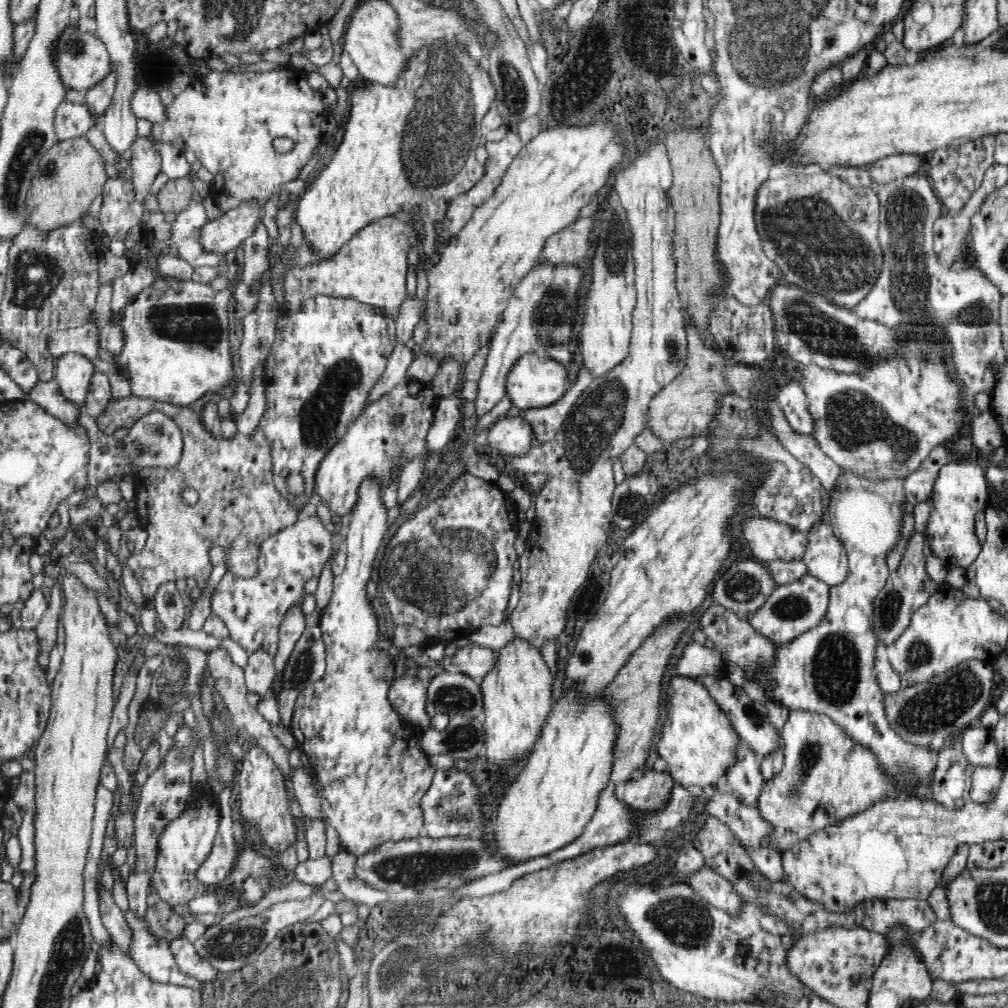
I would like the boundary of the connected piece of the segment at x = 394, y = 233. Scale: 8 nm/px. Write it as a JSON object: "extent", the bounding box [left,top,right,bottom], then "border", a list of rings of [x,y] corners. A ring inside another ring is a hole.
{"extent":[283,217,418,320],"border":[[[384,217],[367,224],[357,232],[336,254],[303,268],[294,266],[283,283],[283,305],[286,314],[296,314],[304,301],[316,295],[354,298],[358,302],[382,309],[394,320],[406,300],[406,272],[408,251],[417,244],[418,232],[406,221]]]}

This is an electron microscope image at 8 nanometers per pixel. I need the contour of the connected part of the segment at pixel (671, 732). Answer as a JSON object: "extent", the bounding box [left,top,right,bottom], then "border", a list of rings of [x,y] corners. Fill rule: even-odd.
{"extent":[658,677,739,791],"border":[[[690,677],[672,678],[672,682],[666,688],[666,722],[662,728],[662,740],[658,742],[658,752],[666,760],[668,774],[674,779],[675,784],[697,791],[716,786],[718,779],[734,764],[738,745],[739,735],[733,724],[706,687]]]}

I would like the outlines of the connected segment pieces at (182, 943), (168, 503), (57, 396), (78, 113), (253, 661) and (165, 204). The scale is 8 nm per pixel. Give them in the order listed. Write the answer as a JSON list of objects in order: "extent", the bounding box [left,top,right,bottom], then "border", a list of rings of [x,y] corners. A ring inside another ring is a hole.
[{"extent":[169,937,219,983],"border":[[[185,937],[170,943],[169,948],[173,953],[177,968],[182,974],[189,975],[202,983],[216,981],[219,978],[219,971],[204,958],[201,958],[195,951],[193,944]]]},{"extent":[96,395,300,602],"border":[[[134,395],[123,398],[111,397],[106,404],[104,414],[97,416],[96,424],[98,428],[106,434],[114,434],[120,428],[129,429],[139,418],[154,411],[163,411],[166,415],[173,417],[173,421],[180,427],[184,452],[182,460],[176,466],[176,470],[170,470],[170,484],[154,484],[154,480],[159,476],[159,472],[151,469],[143,469],[134,476],[136,488],[136,512],[140,514],[140,526],[148,533],[144,548],[134,557],[126,558],[127,564],[133,570],[135,577],[142,587],[146,602],[154,599],[158,588],[168,581],[176,581],[179,578],[196,578],[200,589],[204,589],[208,584],[212,562],[210,561],[210,548],[214,544],[220,544],[226,548],[226,562],[228,570],[232,570],[240,577],[253,578],[260,574],[260,552],[261,546],[270,536],[281,532],[284,528],[294,525],[300,510],[289,502],[289,498],[282,497],[278,493],[273,480],[272,456],[270,445],[266,440],[260,425],[249,435],[240,433],[236,438],[224,438],[217,431],[212,434],[206,431],[199,415],[192,411],[192,407],[182,407],[172,404],[160,404],[152,399],[142,399]],[[184,472],[186,482],[176,480],[174,474]],[[193,489],[198,493],[198,502],[194,507],[186,507],[183,503],[182,492]]]},{"extent":[27,381,79,426],"border":[[[38,381],[30,390],[27,399],[38,403],[52,416],[58,417],[69,426],[79,426],[79,407],[70,402],[60,390],[58,383],[52,381]]]},{"extent":[54,100,93,140],"border":[[[66,100],[59,104],[54,120],[54,132],[58,140],[84,137],[86,131],[93,126],[93,118],[84,104]]]},{"extent":[244,650,277,697],"border":[[[265,650],[249,653],[244,671],[247,689],[261,697],[273,687],[273,681],[277,675],[274,657]]]},{"extent":[155,177,192,214],"border":[[[189,177],[169,179],[164,188],[155,196],[160,211],[163,214],[182,212],[192,202],[192,191],[192,181]]]}]

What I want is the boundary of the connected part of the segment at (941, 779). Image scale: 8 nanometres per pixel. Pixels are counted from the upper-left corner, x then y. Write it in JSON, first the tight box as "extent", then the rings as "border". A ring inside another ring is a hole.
{"extent":[933,734,973,808],"border":[[[960,734],[939,749],[936,771],[933,772],[933,800],[946,808],[963,807],[969,800],[973,766],[968,763]]]}

